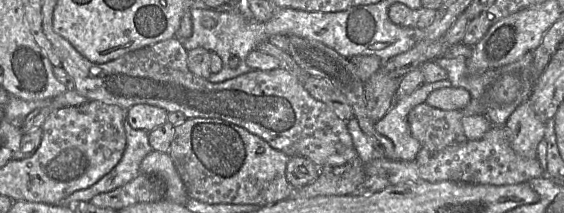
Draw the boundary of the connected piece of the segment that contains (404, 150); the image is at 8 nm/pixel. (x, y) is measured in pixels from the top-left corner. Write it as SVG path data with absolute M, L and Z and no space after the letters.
M448 80L423 84L411 95L399 100L382 119L374 123L375 130L392 141L395 154L400 160L416 160L421 148L409 130L410 111L417 105L426 103L433 91L444 88L450 88Z

